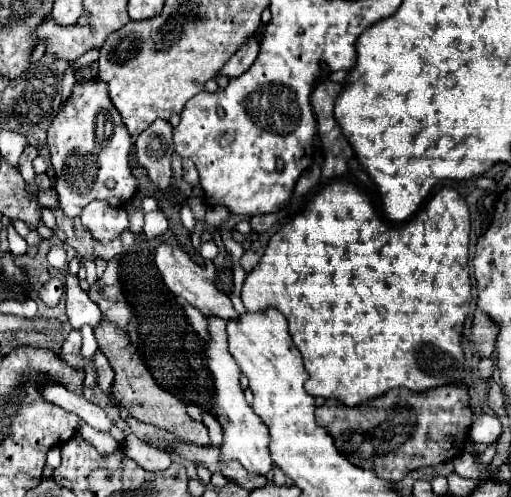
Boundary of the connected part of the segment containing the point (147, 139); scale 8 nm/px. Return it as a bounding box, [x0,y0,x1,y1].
[135,119,173,189]

